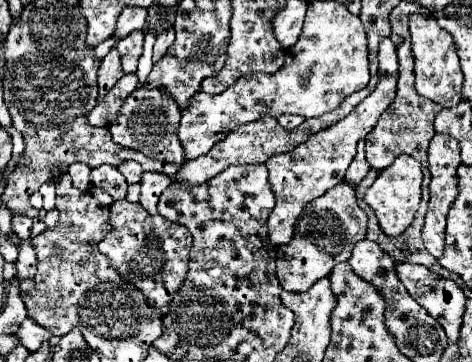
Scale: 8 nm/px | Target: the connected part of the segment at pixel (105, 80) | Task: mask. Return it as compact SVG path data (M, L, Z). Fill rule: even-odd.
M112 48L104 58L102 58L102 64L100 64L100 70L98 70L98 86L100 86L100 96L106 96L112 86L124 76L124 70L120 66L120 54L116 48Z

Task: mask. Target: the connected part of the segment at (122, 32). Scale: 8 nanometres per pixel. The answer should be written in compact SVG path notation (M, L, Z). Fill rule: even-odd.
M124 8L124 12L118 18L118 24L116 24L116 36L122 40L130 32L142 30L146 24L146 16L148 16L146 8Z

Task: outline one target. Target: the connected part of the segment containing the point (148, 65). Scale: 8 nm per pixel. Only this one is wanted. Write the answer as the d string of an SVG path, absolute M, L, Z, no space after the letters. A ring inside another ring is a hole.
M146 32L146 40L144 40L144 54L140 56L140 62L138 62L138 72L136 72L136 76L138 76L138 84L140 86L144 86L144 82L146 82L146 76L150 74L150 70L152 70L152 46L154 46L154 32Z

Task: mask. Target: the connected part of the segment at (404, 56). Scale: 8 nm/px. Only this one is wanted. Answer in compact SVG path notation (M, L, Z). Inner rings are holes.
M400 2L392 12L390 12L390 24L392 24L392 34L390 40L396 44L396 52L400 58L400 72L398 72L398 94L390 108L380 116L376 128L366 136L366 160L372 170L380 172L388 168L396 156L400 154L410 154L418 162L426 162L426 148L432 140L434 132L434 118L442 110L440 104L420 98L418 92L414 90L414 56L412 56L412 42L410 42L410 32L408 32L408 16L412 12L418 12L420 6L416 2Z

